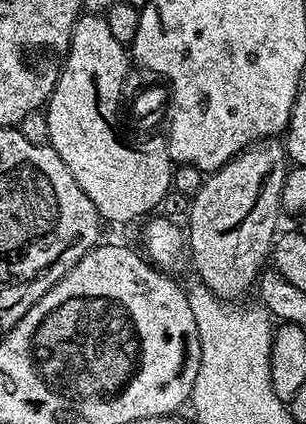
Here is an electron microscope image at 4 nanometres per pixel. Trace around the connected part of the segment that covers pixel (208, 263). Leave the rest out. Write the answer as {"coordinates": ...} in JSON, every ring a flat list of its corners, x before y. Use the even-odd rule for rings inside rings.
{"coordinates":[[260,139,210,174,197,195,190,198,185,237,195,264,194,276,216,297,239,299,250,285,252,288,258,282,280,228,279,200,288,172,284,142]]}

